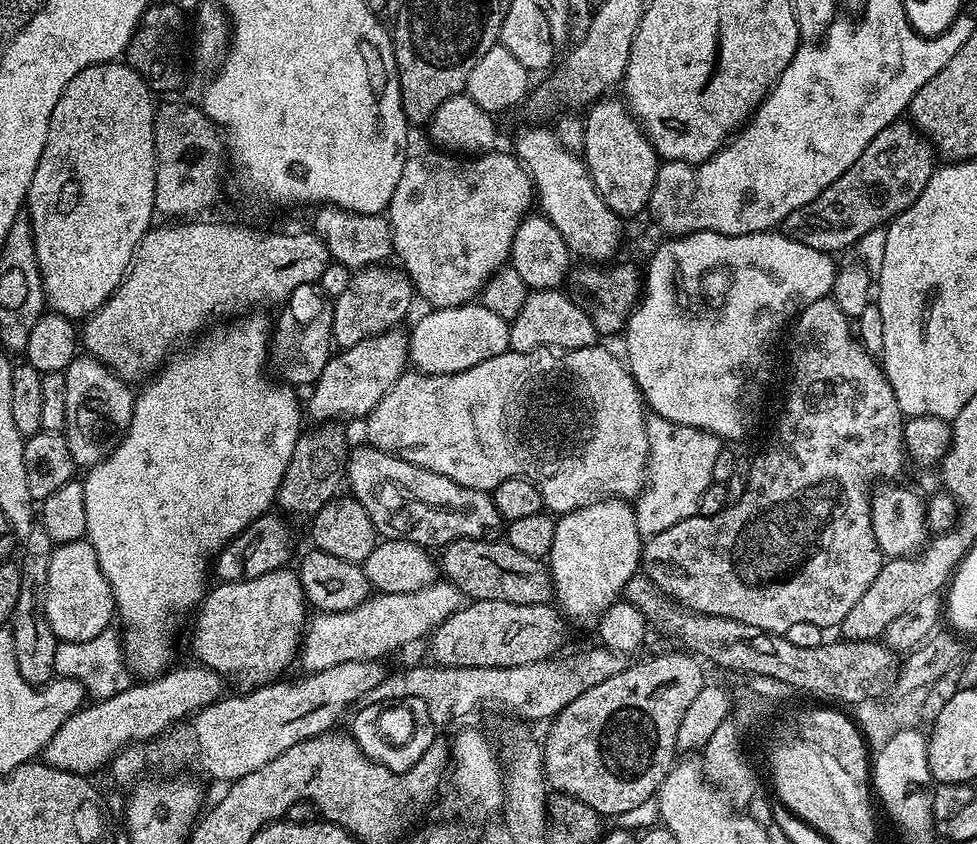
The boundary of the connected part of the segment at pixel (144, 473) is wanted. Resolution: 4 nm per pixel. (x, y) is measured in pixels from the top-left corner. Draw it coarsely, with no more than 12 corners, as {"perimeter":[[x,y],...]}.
{"perimeter":[[270,320],[177,351],[87,469],[128,667],[275,505],[301,401]]}

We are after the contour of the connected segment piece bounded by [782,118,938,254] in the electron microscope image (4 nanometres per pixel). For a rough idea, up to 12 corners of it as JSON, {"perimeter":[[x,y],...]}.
{"perimeter":[[911,119],[782,228],[837,254],[906,211],[938,167]]}

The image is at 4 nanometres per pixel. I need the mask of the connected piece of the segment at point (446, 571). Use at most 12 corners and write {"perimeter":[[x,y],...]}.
{"perimeter":[[495,539],[443,545],[438,568],[472,600],[546,604],[543,559]]}

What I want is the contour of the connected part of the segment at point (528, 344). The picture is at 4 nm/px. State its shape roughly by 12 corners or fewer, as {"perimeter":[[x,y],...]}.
{"perimeter":[[532,290],[514,352],[590,348],[594,322],[560,290]]}

